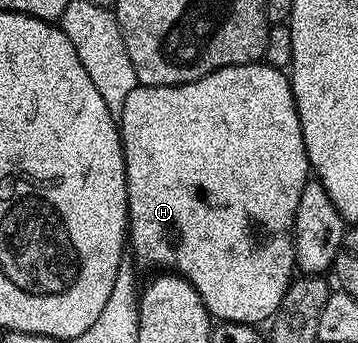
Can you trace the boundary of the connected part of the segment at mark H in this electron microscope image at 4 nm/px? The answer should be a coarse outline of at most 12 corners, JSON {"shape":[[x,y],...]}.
{"shape":[[263,61],[118,117],[130,251],[267,324],[310,181]]}

